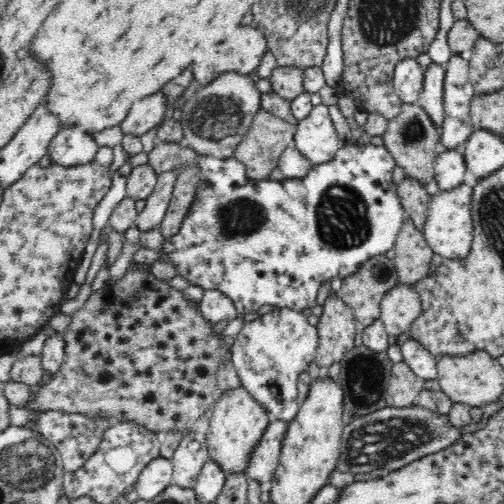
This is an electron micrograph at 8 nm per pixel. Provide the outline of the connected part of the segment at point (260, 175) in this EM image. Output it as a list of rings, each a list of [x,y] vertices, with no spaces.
[[[261,108],[254,118],[251,128],[236,147],[234,158],[244,164],[246,174],[250,179],[268,179],[270,172],[277,167],[279,156],[286,148],[289,139],[292,138],[292,134],[294,134],[292,126]]]

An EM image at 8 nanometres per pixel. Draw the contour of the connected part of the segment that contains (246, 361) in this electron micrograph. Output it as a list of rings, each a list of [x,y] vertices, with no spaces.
[[[291,308],[265,309],[255,320],[245,323],[230,348],[230,359],[237,370],[241,386],[252,398],[261,404],[269,416],[269,422],[290,421],[298,414],[301,402],[298,401],[298,378],[308,370],[310,362],[314,361],[318,347],[317,327],[308,322],[308,317],[301,311]]]

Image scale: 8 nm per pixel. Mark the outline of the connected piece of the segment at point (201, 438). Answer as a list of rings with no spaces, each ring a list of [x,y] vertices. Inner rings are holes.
[[[185,433],[170,459],[173,464],[173,484],[192,489],[202,467],[210,459],[205,434]]]

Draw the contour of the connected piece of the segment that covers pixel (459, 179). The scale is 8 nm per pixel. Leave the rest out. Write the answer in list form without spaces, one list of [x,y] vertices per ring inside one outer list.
[[[461,149],[448,150],[437,155],[435,159],[435,175],[440,191],[458,188],[464,182],[467,166]]]

